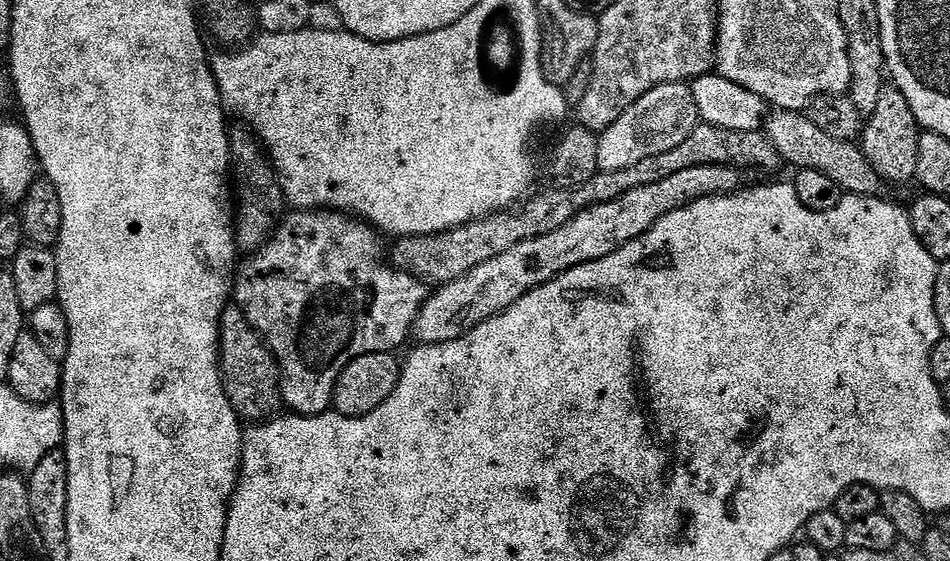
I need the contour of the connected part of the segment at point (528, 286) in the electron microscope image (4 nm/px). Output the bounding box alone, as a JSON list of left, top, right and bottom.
[415,163,740,346]

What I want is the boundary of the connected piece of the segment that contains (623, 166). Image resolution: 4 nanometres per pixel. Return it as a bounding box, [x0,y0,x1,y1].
[598,83,698,172]

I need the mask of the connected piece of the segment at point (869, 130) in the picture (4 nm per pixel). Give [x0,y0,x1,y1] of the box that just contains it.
[862,86,922,184]

